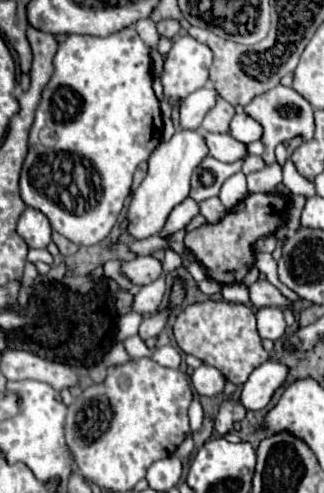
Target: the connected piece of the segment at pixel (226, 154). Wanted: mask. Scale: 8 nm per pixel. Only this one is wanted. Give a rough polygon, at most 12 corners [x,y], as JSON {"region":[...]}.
{"region":[[205,134],[209,156],[235,162],[245,156],[245,144],[225,134]]}

